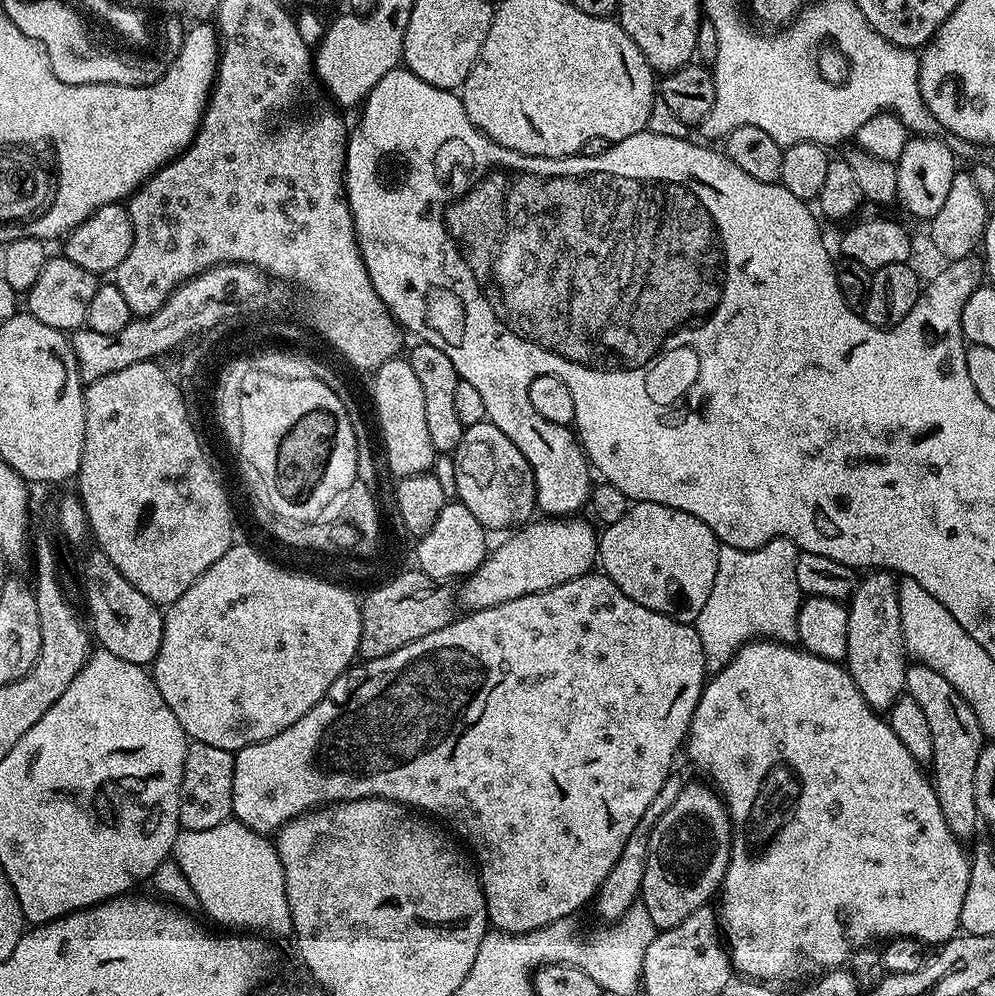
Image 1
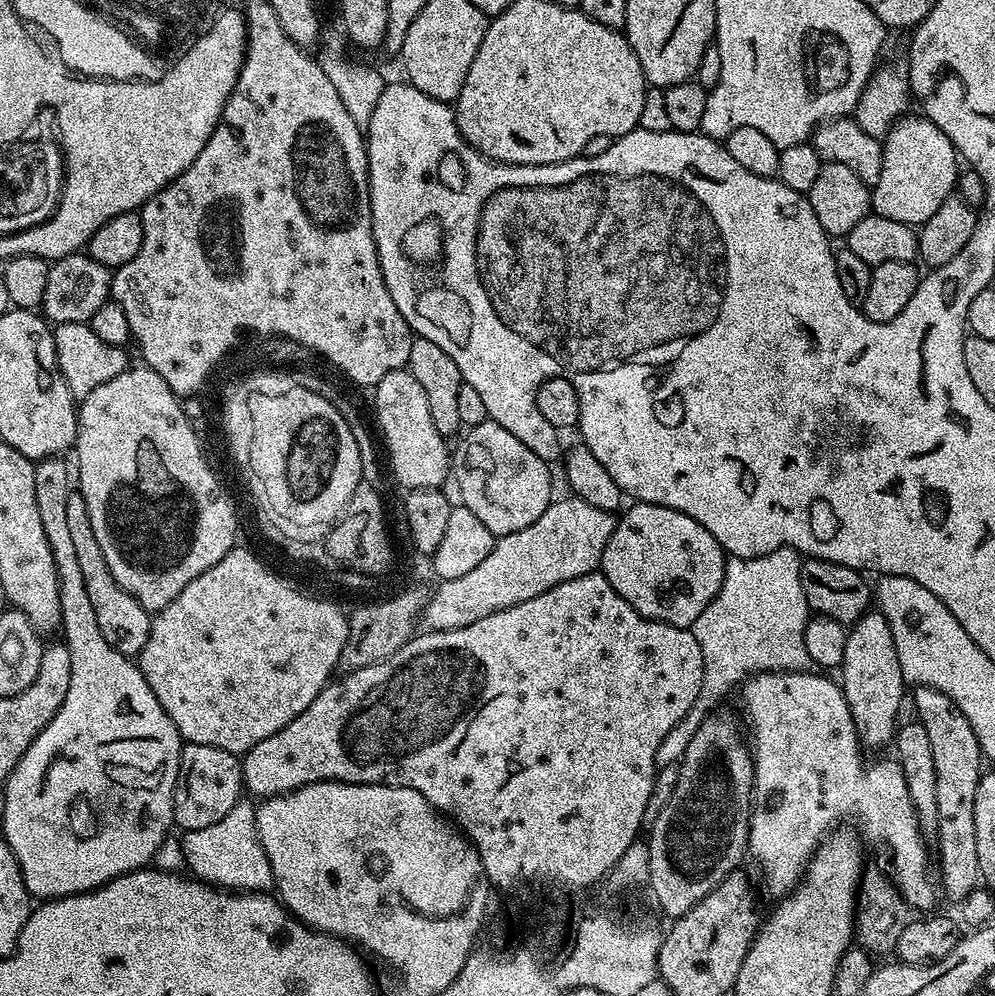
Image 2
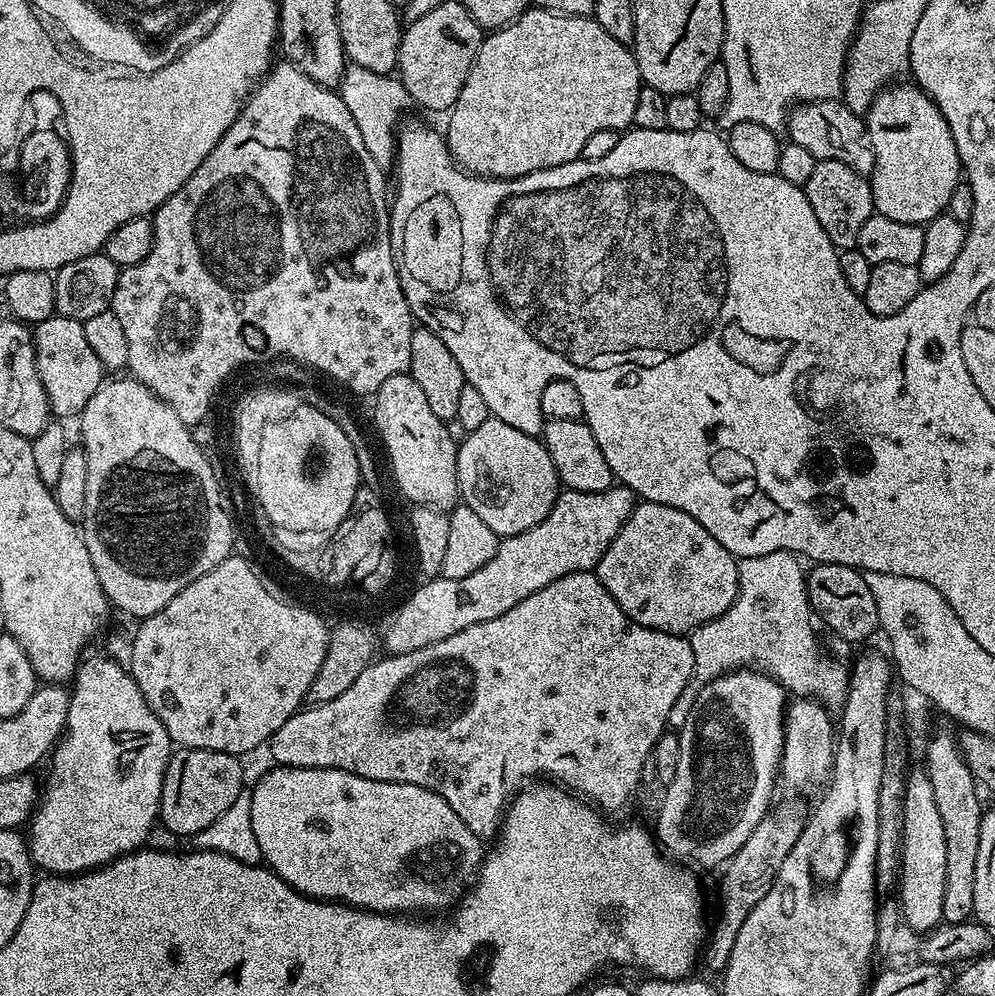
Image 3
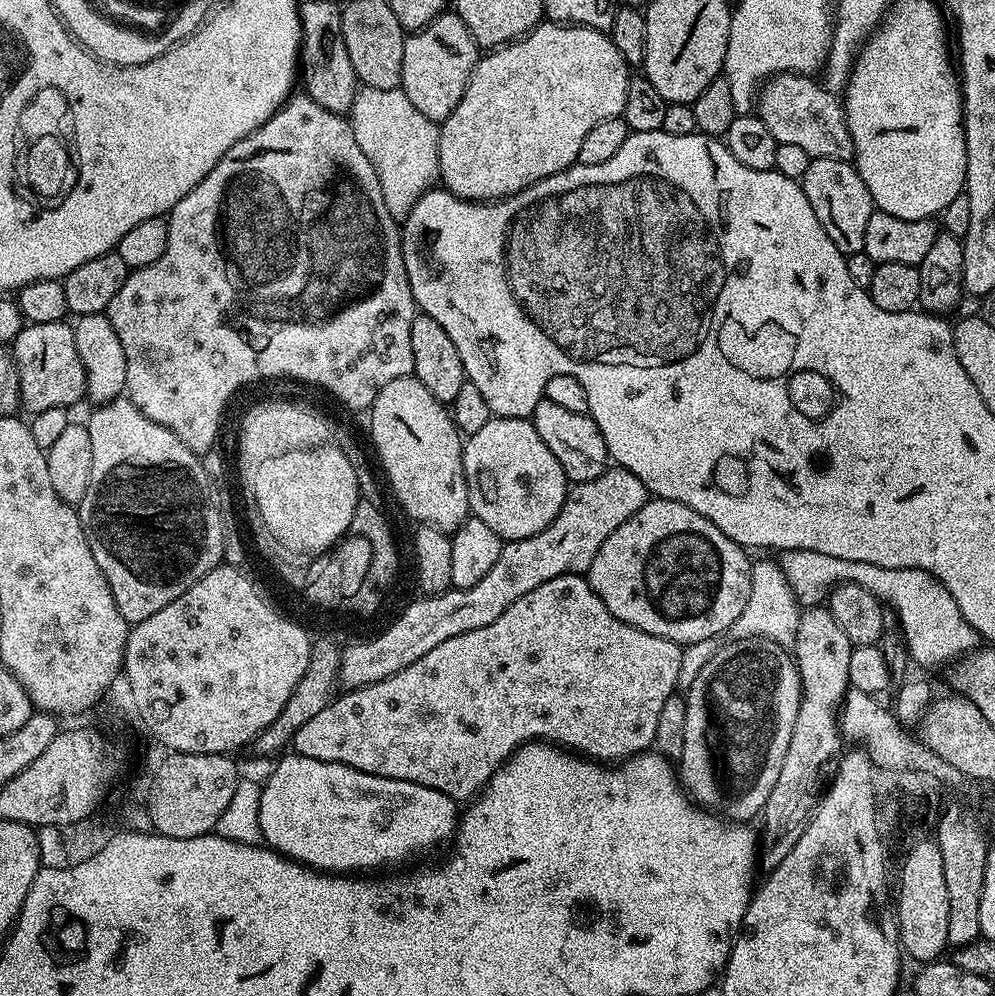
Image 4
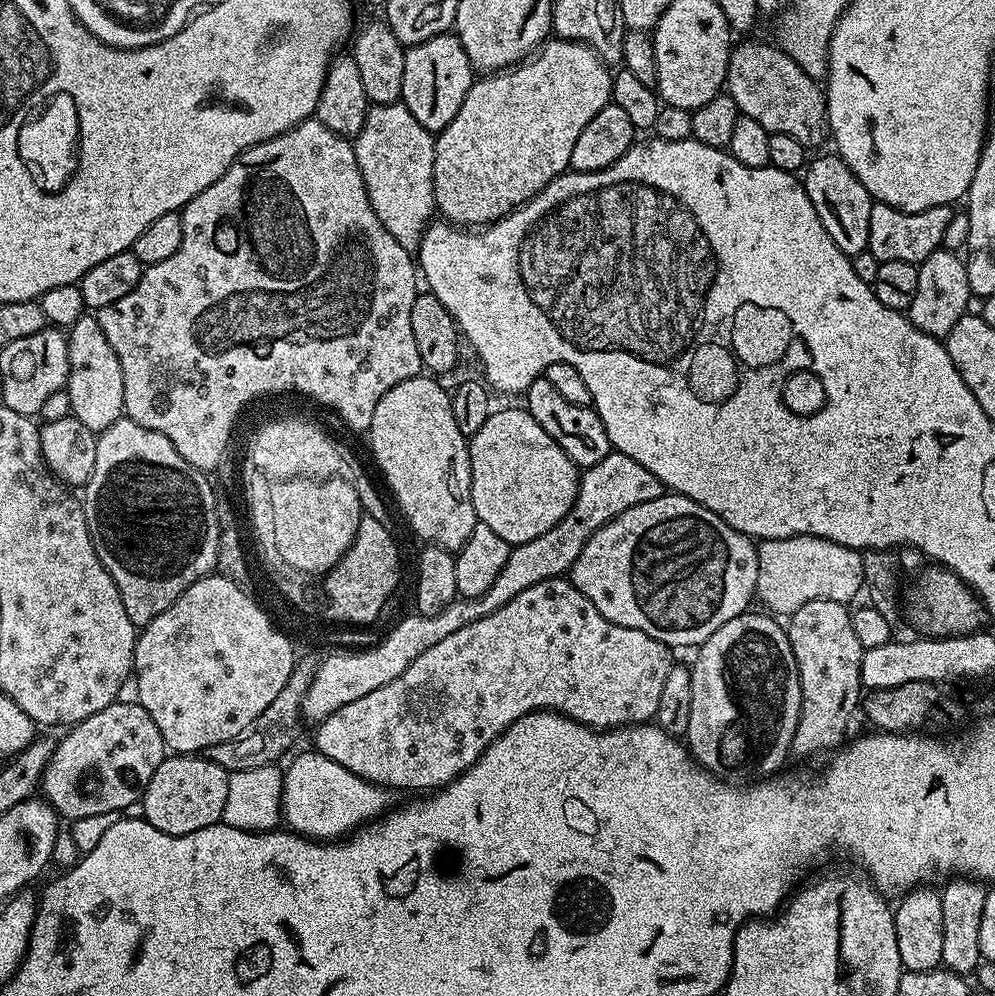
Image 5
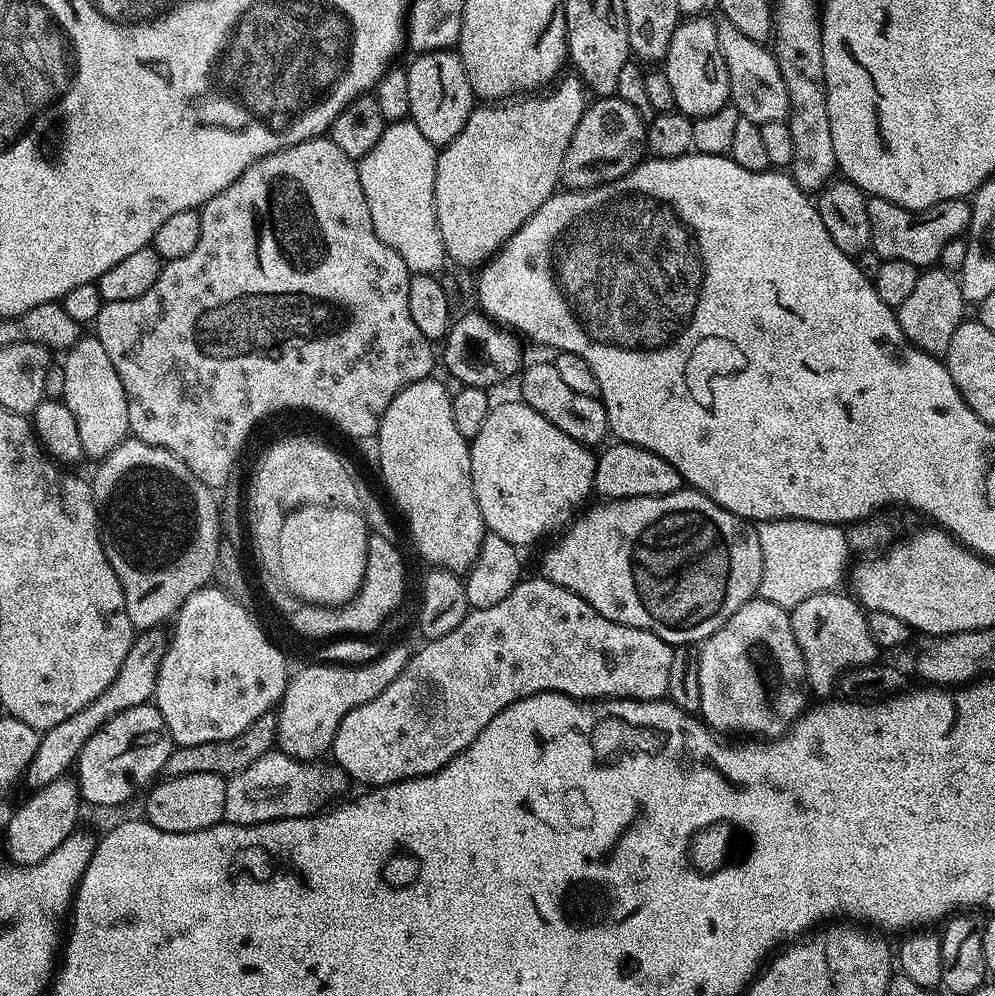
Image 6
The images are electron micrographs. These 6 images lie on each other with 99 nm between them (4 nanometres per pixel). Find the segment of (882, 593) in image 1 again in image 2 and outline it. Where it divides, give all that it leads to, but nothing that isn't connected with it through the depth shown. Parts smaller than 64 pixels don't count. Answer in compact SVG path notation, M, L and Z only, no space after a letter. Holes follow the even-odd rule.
M869 610L847 632L838 683L844 689L856 733L865 749L891 745L901 719L900 703L904 700L906 685L902 666L898 666L898 650L894 646L894 634L890 634L890 622L886 622L879 610Z

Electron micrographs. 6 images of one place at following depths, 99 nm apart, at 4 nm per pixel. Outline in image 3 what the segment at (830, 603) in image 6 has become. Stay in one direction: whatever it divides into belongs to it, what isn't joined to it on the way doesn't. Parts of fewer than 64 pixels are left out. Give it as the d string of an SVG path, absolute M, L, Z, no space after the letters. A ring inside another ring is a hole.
M773 807L764 815L762 822L742 842L742 850L734 854L723 869L724 877L720 880L720 913L716 916L716 925L711 925L706 936L706 947L702 952L703 963L708 963L716 971L716 974L723 973L724 967L728 965L730 950L734 950L734 938L738 938L738 930L742 930L742 922L746 922L746 914L762 902L766 890L774 882L778 870L782 870L782 862L786 862L786 854L794 850L794 842L804 829L806 812L800 808L779 808Z

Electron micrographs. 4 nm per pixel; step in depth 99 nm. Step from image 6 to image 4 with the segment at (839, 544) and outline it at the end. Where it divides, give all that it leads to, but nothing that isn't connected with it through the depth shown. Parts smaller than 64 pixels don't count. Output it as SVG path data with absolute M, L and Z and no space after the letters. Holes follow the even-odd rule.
M797 548L785 551L781 556L784 557L779 557L780 569L786 574L792 587L792 593L801 605L819 605L837 584L854 583L862 586L862 590L870 590L870 594L874 594L877 600L896 613L896 621L900 623L900 629L904 631L904 647L907 648L912 661L925 670L940 668L943 664L950 663L951 660L959 661L977 647L978 637L974 626L970 626L970 622L966 622L966 618L962 614L962 610L958 610L958 602L954 602L950 590L946 590L946 586L926 570L870 566L870 562L850 562L846 558L830 558L830 554L818 554L814 550L798 550Z

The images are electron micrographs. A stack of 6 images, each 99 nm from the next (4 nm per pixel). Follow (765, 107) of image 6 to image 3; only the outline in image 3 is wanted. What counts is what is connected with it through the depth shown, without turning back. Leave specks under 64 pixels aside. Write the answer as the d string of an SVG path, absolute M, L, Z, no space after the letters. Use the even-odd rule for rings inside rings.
M817 100L811 104L793 107L789 112L786 134L791 143L805 147L818 162L821 160L842 162L860 175L867 176L871 175L876 163L863 117L851 112L840 100Z

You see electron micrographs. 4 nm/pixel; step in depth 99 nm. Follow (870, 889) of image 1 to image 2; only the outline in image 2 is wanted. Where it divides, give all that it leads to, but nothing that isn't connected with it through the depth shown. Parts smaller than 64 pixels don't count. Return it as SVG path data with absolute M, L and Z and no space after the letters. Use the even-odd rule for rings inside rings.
M812 671L757 672L743 681L739 689L740 704L752 723L750 747L754 778L752 806L748 814L747 855L750 860L752 856L753 862L760 867L765 886L772 892L784 894L801 883L808 860L816 853L820 841L837 826L851 822L867 843L869 840L872 844L884 844L888 848L894 879L905 902L916 910L934 907L942 890L933 865L932 868L928 865L928 848L924 844L926 836L920 815L914 810L914 802L910 802L910 790L900 761L889 758L864 765L865 753L844 697L844 689L833 677L831 680Z

